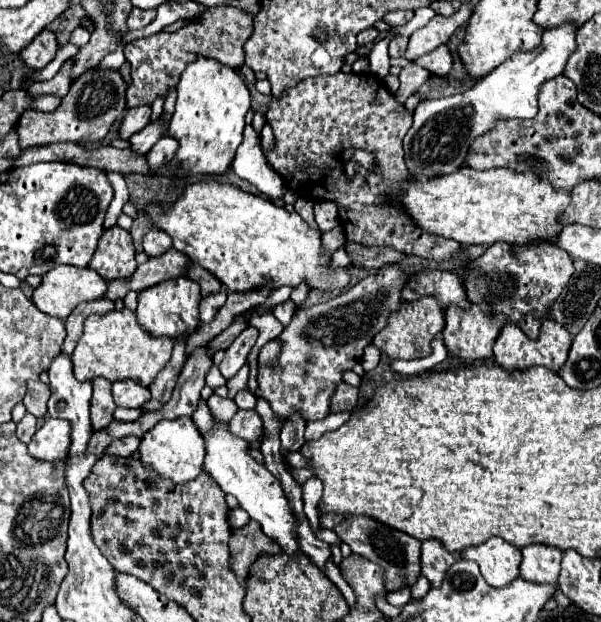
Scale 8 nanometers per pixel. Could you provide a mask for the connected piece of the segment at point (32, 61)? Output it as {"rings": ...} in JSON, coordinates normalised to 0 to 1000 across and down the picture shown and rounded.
{"rings":[[[73,48],[33,84],[33,96],[43,109],[70,113],[90,93],[93,80],[97,80],[93,58],[80,48]]]}

